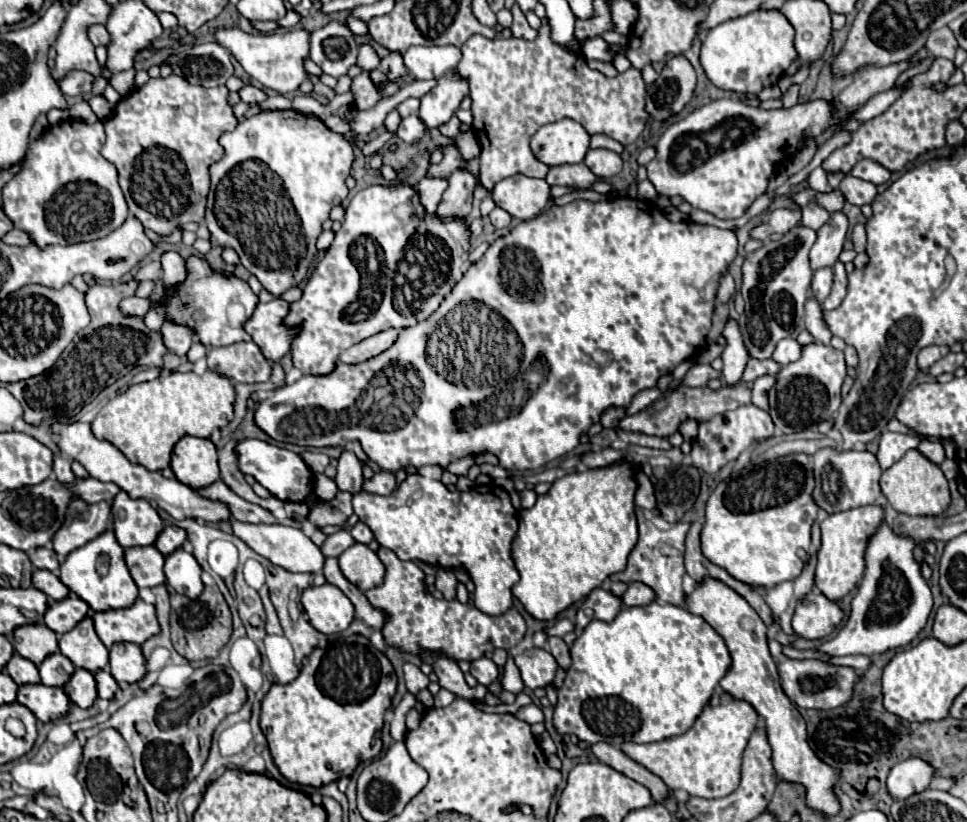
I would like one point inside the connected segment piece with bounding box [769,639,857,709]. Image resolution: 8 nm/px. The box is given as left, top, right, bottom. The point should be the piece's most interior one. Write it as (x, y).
(809, 683)

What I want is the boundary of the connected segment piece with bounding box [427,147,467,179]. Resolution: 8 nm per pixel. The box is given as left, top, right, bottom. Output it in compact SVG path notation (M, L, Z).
M447 147L445 149L445 155L441 159L441 163L435 163L435 165L429 165L427 169L427 177L441 177L441 179L447 179L457 167L465 167L467 161L461 159L459 151L455 147Z

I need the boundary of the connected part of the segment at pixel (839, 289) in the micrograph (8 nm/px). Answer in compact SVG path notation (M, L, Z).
M841 261L833 265L833 287L829 297L823 301L823 309L835 309L841 305L843 297L847 295L847 273Z

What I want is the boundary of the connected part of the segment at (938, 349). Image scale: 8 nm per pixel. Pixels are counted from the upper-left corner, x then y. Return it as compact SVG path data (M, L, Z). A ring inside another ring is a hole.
M931 345L931 347L925 347L919 351L917 355L917 365L919 369L927 369L929 365L933 365L939 357L945 357L949 353L949 347L945 345Z

